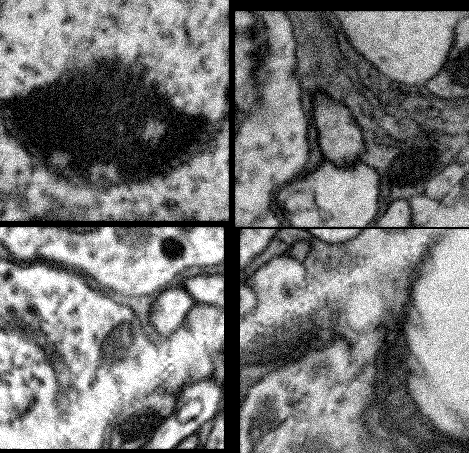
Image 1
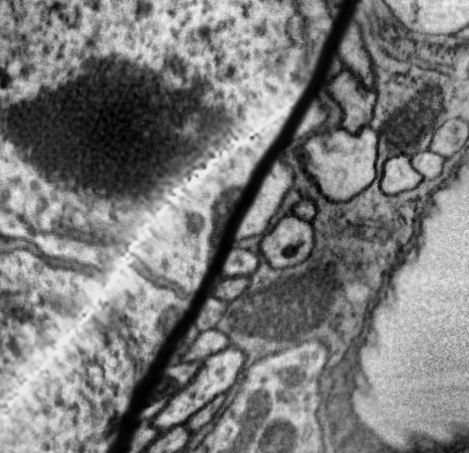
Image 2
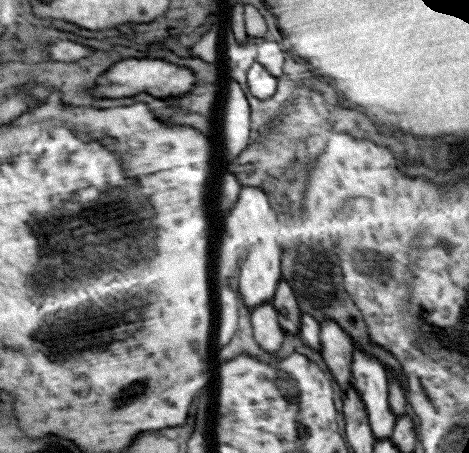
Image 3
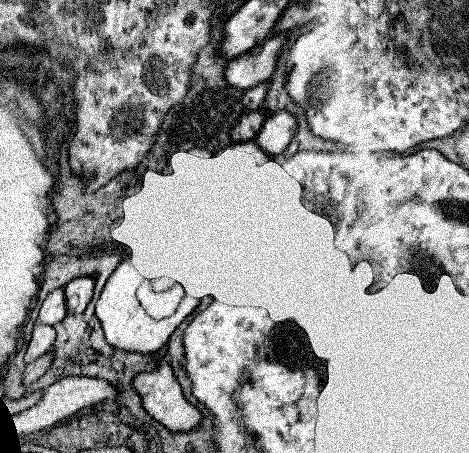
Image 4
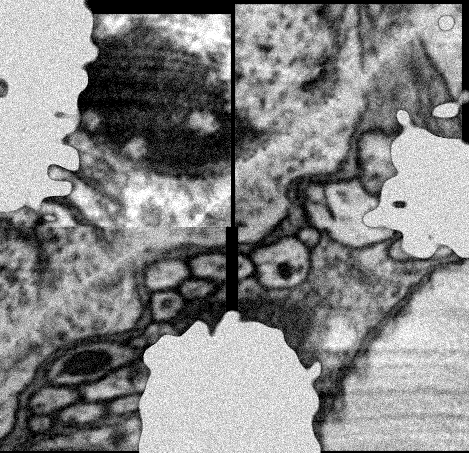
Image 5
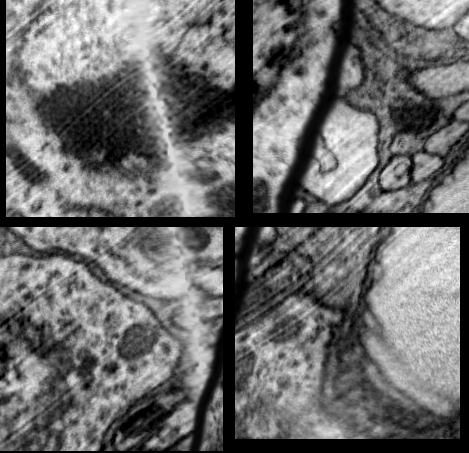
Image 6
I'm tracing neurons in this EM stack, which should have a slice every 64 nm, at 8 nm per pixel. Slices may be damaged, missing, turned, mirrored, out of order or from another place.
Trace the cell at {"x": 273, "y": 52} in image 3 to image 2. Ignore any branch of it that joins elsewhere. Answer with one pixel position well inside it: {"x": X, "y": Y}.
{"x": 429, "y": 165}

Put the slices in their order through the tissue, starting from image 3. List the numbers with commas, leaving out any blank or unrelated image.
3, 4, 6, 1, 5, 2

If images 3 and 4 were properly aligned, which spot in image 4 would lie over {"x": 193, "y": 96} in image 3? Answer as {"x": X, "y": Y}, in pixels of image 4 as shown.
{"x": 166, "y": 366}

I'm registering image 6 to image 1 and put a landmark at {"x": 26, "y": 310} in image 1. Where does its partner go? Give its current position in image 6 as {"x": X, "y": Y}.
{"x": 43, "y": 297}

